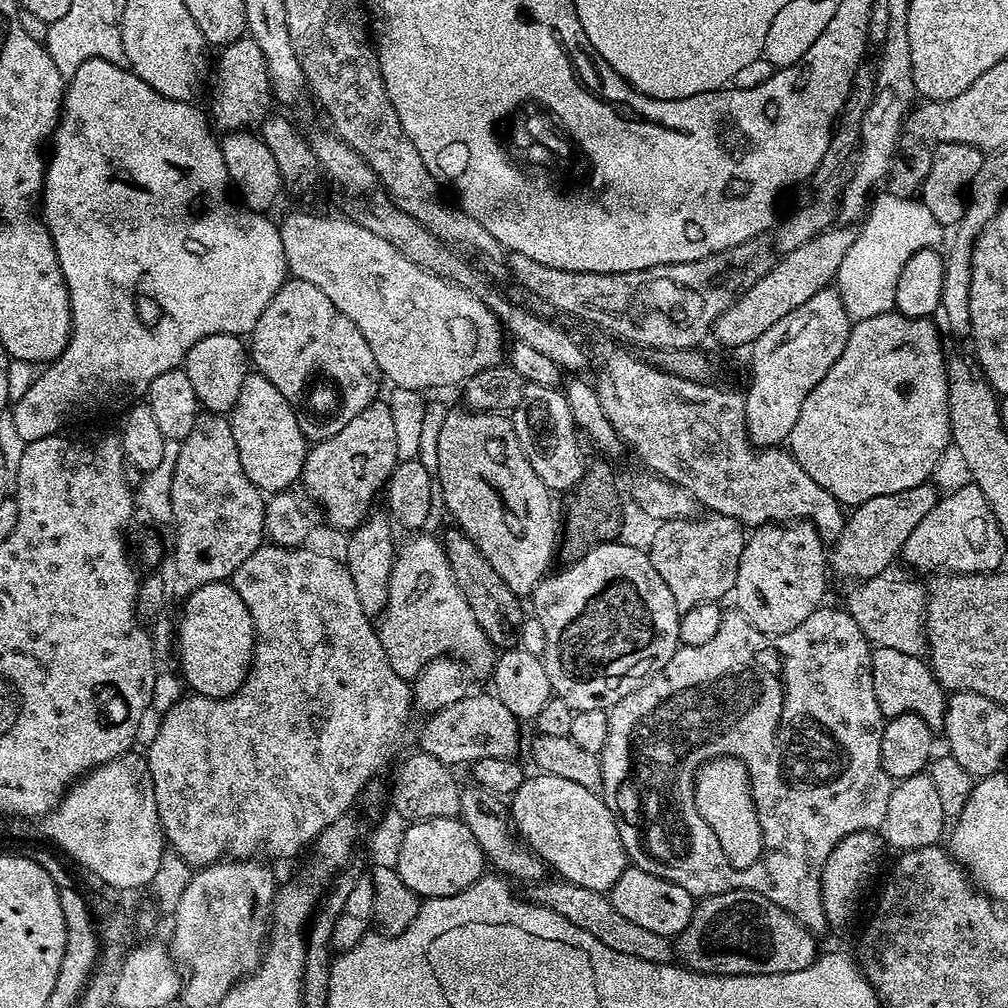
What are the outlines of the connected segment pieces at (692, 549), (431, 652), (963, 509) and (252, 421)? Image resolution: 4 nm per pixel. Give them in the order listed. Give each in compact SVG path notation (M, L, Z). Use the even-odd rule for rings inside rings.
M709 511L687 520L665 520L652 536L652 548L647 549L654 570L658 570L662 582L666 582L670 594L674 594L676 608L681 613L699 604L723 601L723 596L733 591L738 578L738 562L742 562L742 550L746 539L745 525L730 516Z
M416 534L408 545L399 549L392 564L390 586L388 587L388 605L383 616L378 620L378 631L382 650L386 650L386 658L390 666L394 666L394 674L409 682L432 660L440 657L455 658L461 661L469 673L487 677L494 663L494 645L486 638L482 626L474 618L474 610L462 598L462 590L458 590L458 582L454 582L454 574L450 574L450 562L444 553L444 545L432 536Z
M965 482L961 488L953 490L949 496L941 495L936 505L914 526L910 538L906 538L902 560L912 568L927 574L959 574L961 572L994 572L1001 567L1004 560L1004 548L1000 543L1005 543L1006 537L998 526L994 514L990 510L990 502L986 502L986 494L976 484Z
M252 370L242 383L237 404L230 413L242 470L265 494L289 491L295 485L292 483L295 480L297 483L304 474L304 459L310 444L300 429L300 416L292 408L295 408L293 401L286 399L270 378Z

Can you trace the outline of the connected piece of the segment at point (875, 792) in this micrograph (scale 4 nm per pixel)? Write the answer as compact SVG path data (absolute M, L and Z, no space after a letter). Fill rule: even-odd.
M821 606L806 618L794 630L786 634L766 634L758 630L744 617L739 610L725 611L722 615L722 626L718 626L718 634L710 638L703 646L681 646L676 649L674 658L666 662L666 666L654 678L646 682L634 694L626 694L622 702L618 702L608 712L610 734L606 736L606 746L598 754L602 770L602 799L604 805L611 810L618 826L618 834L622 838L622 846L629 861L635 867L646 870L658 878L666 878L682 890L686 890L694 898L726 894L730 890L745 888L754 890L770 902L782 906L799 924L805 924L808 931L820 934L829 927L826 914L823 912L823 872L831 852L844 838L858 831L883 829L886 810L890 806L890 794L894 787L891 776L882 768L882 730L886 717L878 706L878 698L874 698L874 674L872 673L873 645L862 634L858 622L843 607L827 608ZM720 756L732 756L741 760L749 774L749 786L752 788L754 806L761 822L764 835L764 850L760 860L748 869L736 869L730 864L719 845L714 831L706 824L695 805L696 774L708 760Z

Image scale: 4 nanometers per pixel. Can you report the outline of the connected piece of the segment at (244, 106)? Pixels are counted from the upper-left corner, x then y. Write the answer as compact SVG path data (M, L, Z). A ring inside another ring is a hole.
M250 38L235 40L232 44L223 45L220 61L215 61L216 89L212 92L212 112L210 120L217 129L248 130L259 125L266 113L274 104L272 83L268 80L266 58L258 50L258 42Z

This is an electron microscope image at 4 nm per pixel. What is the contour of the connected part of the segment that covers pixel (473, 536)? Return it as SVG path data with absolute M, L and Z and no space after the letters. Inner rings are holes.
M453 407L448 411L438 434L438 470L434 480L439 495L440 492L444 495L444 504L456 519L453 520L455 527L466 533L474 546L486 554L486 562L494 566L498 578L510 586L515 596L531 597L532 591L549 575L553 567L552 556L554 560L558 552L558 522L556 526L553 493L544 485L542 478L534 474L534 466L530 466L530 458L526 458L507 415L460 408Z

